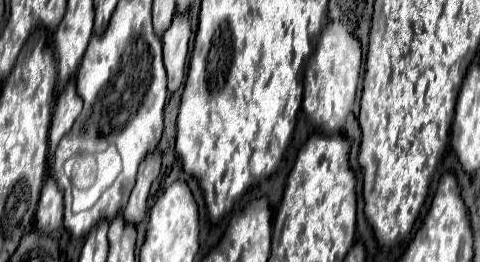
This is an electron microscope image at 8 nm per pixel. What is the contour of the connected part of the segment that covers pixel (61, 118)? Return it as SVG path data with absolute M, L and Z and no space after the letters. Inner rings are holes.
M70 79L70 83L64 87L64 91L58 97L58 103L54 107L54 117L52 117L52 127L48 135L48 145L50 145L50 161L54 159L54 147L58 147L60 139L70 131L74 125L76 117L82 111L82 99L76 93L76 81Z

